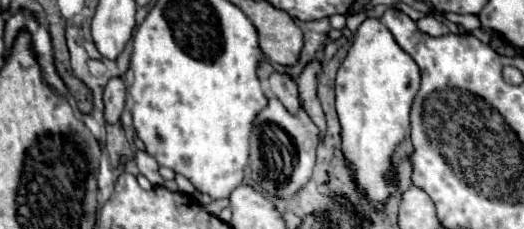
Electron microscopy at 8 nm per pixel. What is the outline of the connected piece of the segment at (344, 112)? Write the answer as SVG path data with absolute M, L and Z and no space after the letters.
M371 17L365 19L361 23L361 27L357 29L355 41L337 71L335 106L339 113L339 123L341 123L341 149L343 149L343 157L345 157L345 167L353 175L357 193L361 195L361 199L365 203L369 203L369 207L375 213L381 213L383 207L387 205L389 197L397 191L397 177L395 177L395 173L391 173L395 147L411 131L409 111L411 111L411 103L419 91L419 81L421 81L421 77L419 77L417 63L411 59L411 55L407 55L407 51L403 51L399 47L399 43L395 43L391 31L387 31L387 27L379 19L371 19Z

